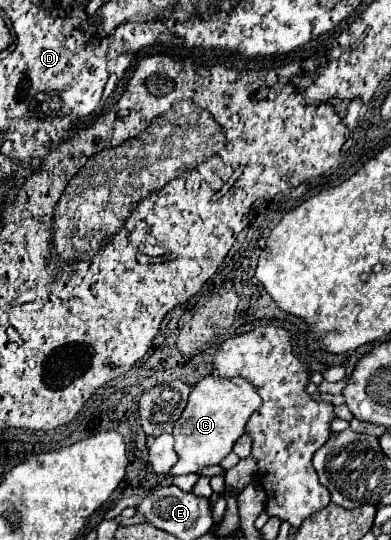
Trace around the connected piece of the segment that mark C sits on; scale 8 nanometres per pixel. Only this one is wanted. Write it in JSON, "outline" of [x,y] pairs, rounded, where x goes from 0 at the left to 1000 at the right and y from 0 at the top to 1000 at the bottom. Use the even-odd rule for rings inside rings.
{"outline":[[[524,696],[509,704],[483,730],[478,752],[463,774],[442,789],[448,833],[458,856],[442,863],[437,878],[483,878],[509,874],[524,863],[560,859],[596,833],[601,815],[627,800],[627,785],[642,767],[668,752],[668,737],[642,707],[627,700],[550,700]]]}

